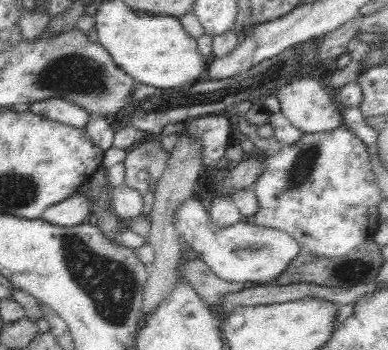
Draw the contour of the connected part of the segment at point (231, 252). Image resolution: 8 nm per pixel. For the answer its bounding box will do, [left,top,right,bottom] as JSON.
[172,196,301,284]

